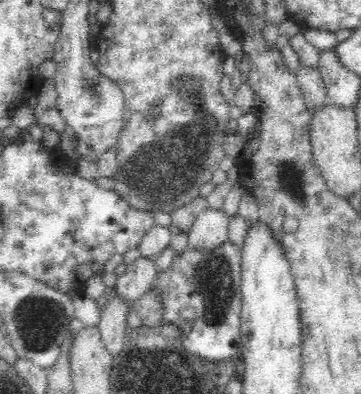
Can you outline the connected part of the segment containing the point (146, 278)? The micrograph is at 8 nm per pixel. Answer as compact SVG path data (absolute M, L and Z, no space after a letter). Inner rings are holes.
M140 256L132 264L128 264L127 270L117 278L114 289L120 297L132 303L148 292L157 271L155 262L151 258Z

